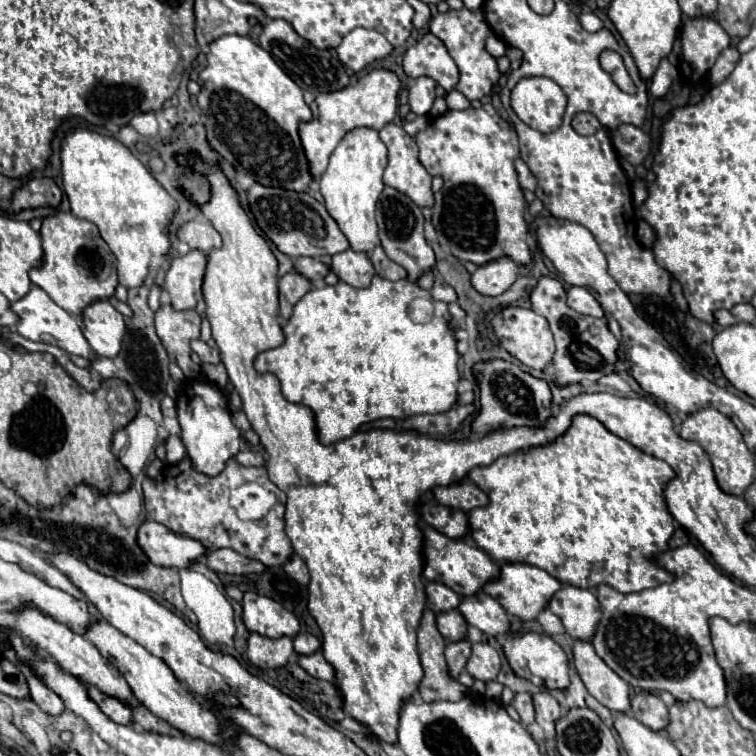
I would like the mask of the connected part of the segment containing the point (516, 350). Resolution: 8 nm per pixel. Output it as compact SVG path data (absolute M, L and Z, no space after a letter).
M507 306L493 316L491 326L493 326L493 332L495 332L497 340L501 342L501 346L511 356L515 356L521 364L525 364L529 368L537 368L537 370L543 370L545 366L551 364L551 358L553 358L553 352L555 352L555 342L553 342L553 334L549 330L549 324L543 316L535 314L529 308Z

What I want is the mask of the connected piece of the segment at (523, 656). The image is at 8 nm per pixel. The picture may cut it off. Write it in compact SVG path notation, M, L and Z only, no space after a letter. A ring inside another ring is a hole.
M523 634L517 636L521 640L521 644L513 644L505 648L507 660L513 668L513 672L519 678L525 678L529 682L533 682L535 686L545 686L547 690L565 690L569 688L569 664L567 664L567 654L563 652L563 648L547 634Z

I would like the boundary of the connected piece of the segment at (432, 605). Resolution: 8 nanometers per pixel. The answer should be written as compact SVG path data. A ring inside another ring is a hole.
M429 582L427 588L427 608L433 612L449 612L455 610L461 602L461 596L455 594L451 588L439 582Z

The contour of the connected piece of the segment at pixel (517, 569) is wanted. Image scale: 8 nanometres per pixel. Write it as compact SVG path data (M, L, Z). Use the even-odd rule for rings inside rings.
M503 564L501 566L501 576L495 582L485 584L485 592L493 596L511 616L517 616L521 620L537 620L539 612L547 608L549 600L553 598L553 592L561 588L561 582L547 574L545 570L531 566L531 564Z

